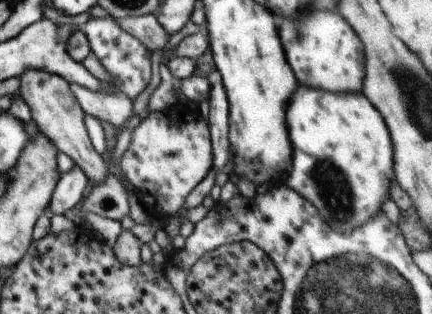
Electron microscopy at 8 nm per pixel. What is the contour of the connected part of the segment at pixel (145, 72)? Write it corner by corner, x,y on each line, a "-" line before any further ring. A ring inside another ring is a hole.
111,16
104,18
92,18
83,25
79,30
86,34
90,44
91,51
98,57
98,60
104,65
108,74
112,76
112,82
100,81
100,92
104,94
120,93
126,98
135,100
136,97
144,91
152,76
152,54
146,50
146,46
136,40
134,36
122,30
116,20

